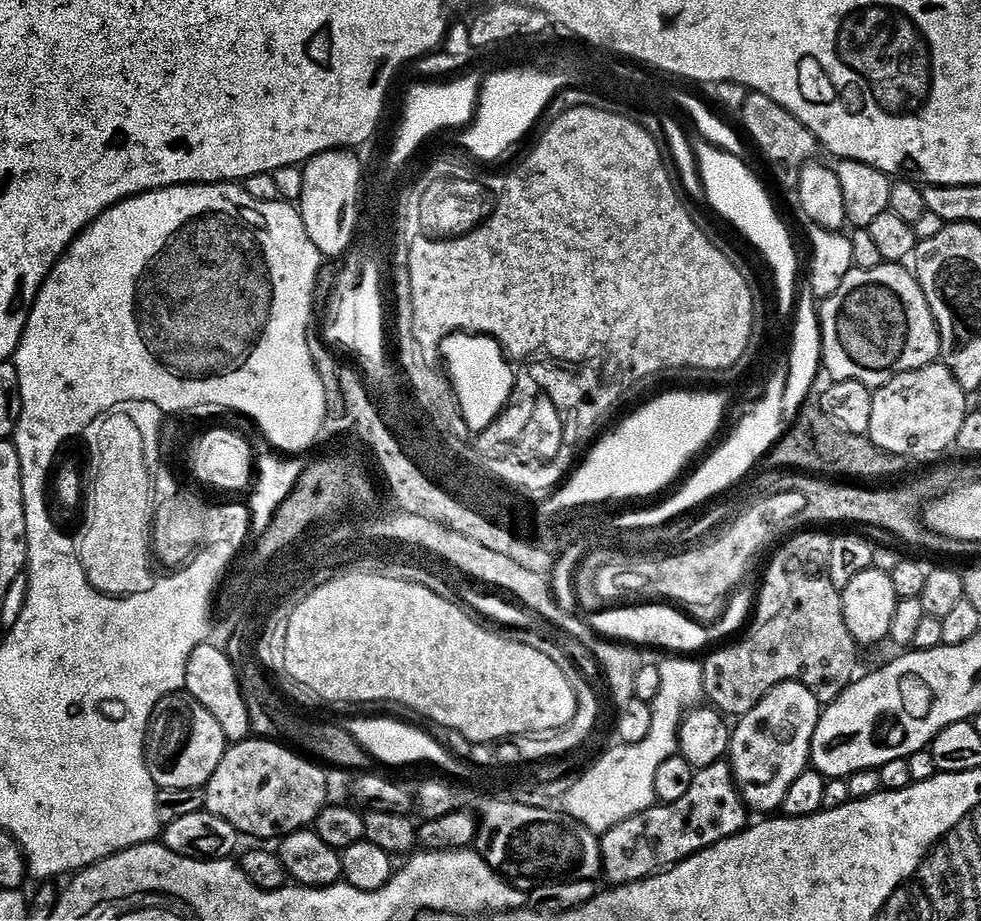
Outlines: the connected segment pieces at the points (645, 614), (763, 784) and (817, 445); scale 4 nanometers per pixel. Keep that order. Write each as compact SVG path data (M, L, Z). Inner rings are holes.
M640 602L637 608L608 608L605 612L596 612L590 617L590 625L597 636L615 642L627 642L633 646L649 644L652 648L665 648L668 654L703 653L705 648L700 645L701 621L691 620L687 611L679 610L684 611L664 602Z
M796 680L782 682L754 706L745 716L739 717L732 728L732 746L730 749L730 763L732 773L736 779L736 786L740 789L740 795L744 797L745 804L753 813L772 814L775 810L783 809L784 799L794 786L796 779L806 771L812 763L812 743L814 742L814 730L820 721L822 705L820 699L806 686L802 686Z
M807 405L799 415L800 422L796 423L791 429L790 427L782 434L780 439L778 439L778 442L775 444L775 446L772 448L771 452L768 456L768 462L771 462L774 466L792 466L794 470L801 470L808 474L815 474L818 476L833 476L836 478L846 478L842 476L848 476L850 480L856 480L852 478L862 478L864 480L884 480L886 478L894 478L896 476L902 476L910 471L912 471L914 468L917 468L918 464L917 461L914 461L912 458L910 458L908 455L896 455L893 452L886 452L882 451L880 447L878 447L871 439L867 437L867 435L851 435L849 432L843 432L840 427L834 425L834 422L830 422L830 420L827 418L826 414L822 411L820 411L815 405Z

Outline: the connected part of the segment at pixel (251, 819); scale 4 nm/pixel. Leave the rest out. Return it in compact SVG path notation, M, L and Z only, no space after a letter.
M263 738L238 740L224 751L222 762L218 762L218 770L214 770L214 774L208 779L208 783L204 785L204 808L210 814L218 814L218 818L226 818L226 822L230 822L230 826L234 826L237 832L243 834L245 837L257 836L257 838L260 839L257 841L260 842L268 842L264 840L272 839L275 841L277 837L283 838L289 836L292 832L298 832L307 829L309 826L315 825L318 814L326 807L330 800L330 797L328 797L328 776L323 770L325 771L319 763L313 762L307 755L301 754L299 751L293 750L283 743L274 740L265 740Z

